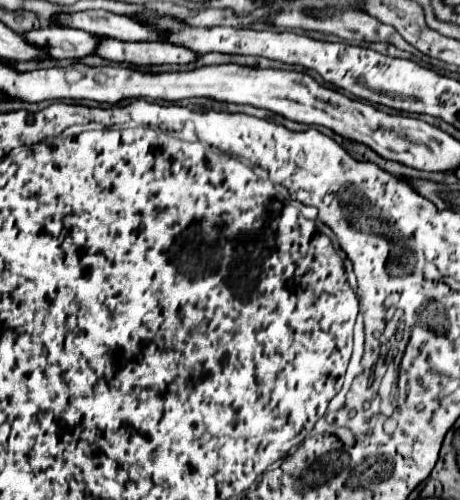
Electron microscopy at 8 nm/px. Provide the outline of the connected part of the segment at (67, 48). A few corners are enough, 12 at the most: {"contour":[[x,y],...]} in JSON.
{"contour":[[69,27],[23,35],[53,59],[95,55],[101,35]]}

